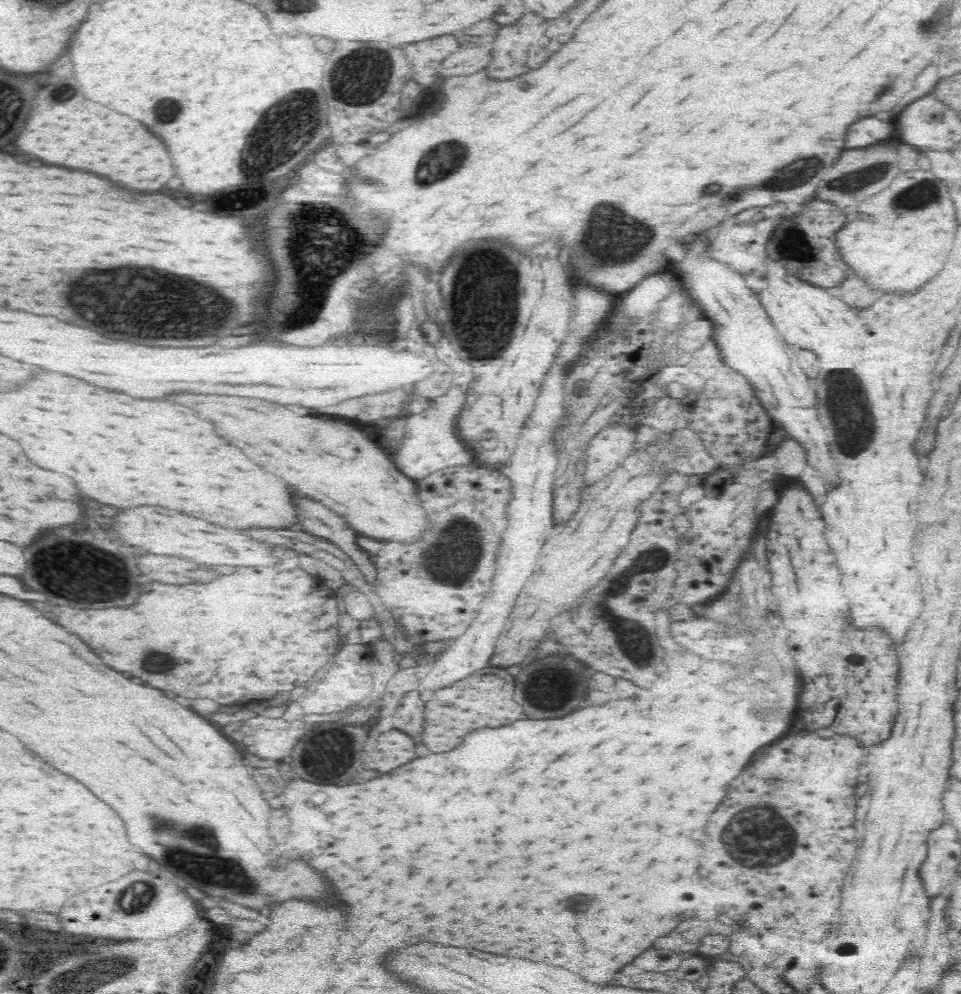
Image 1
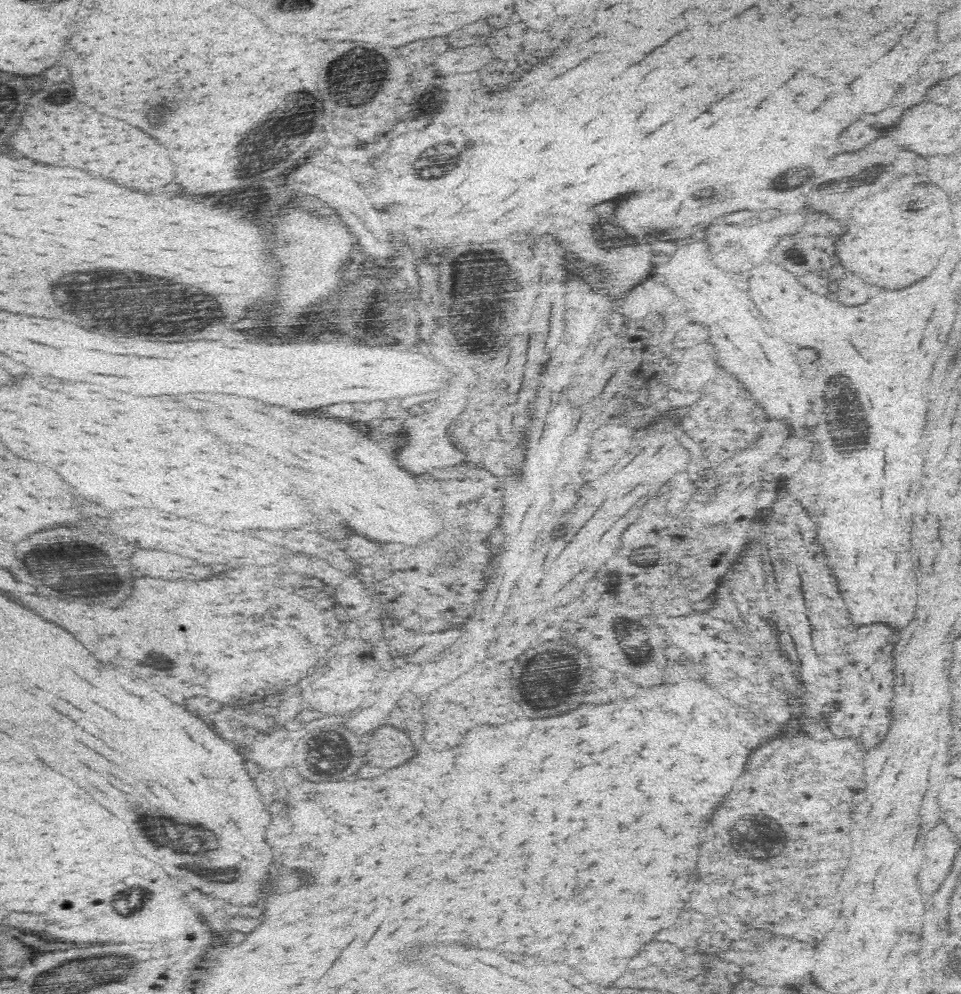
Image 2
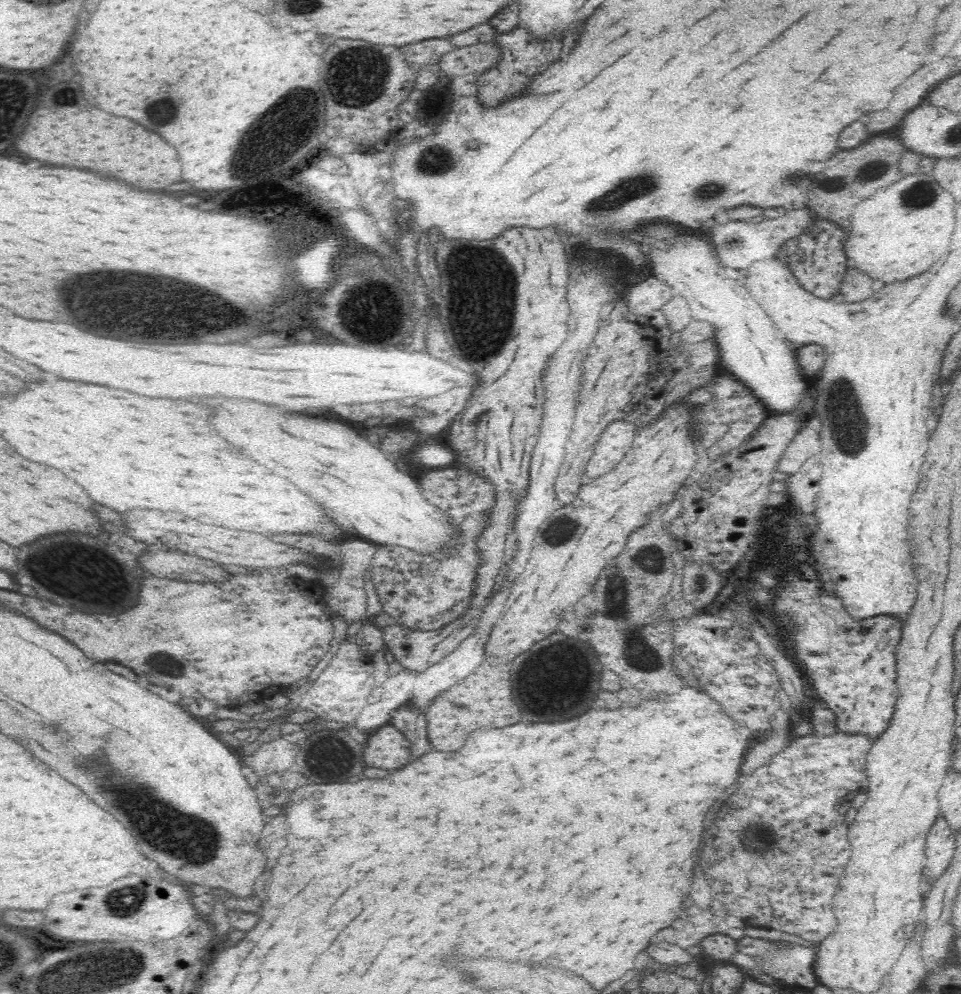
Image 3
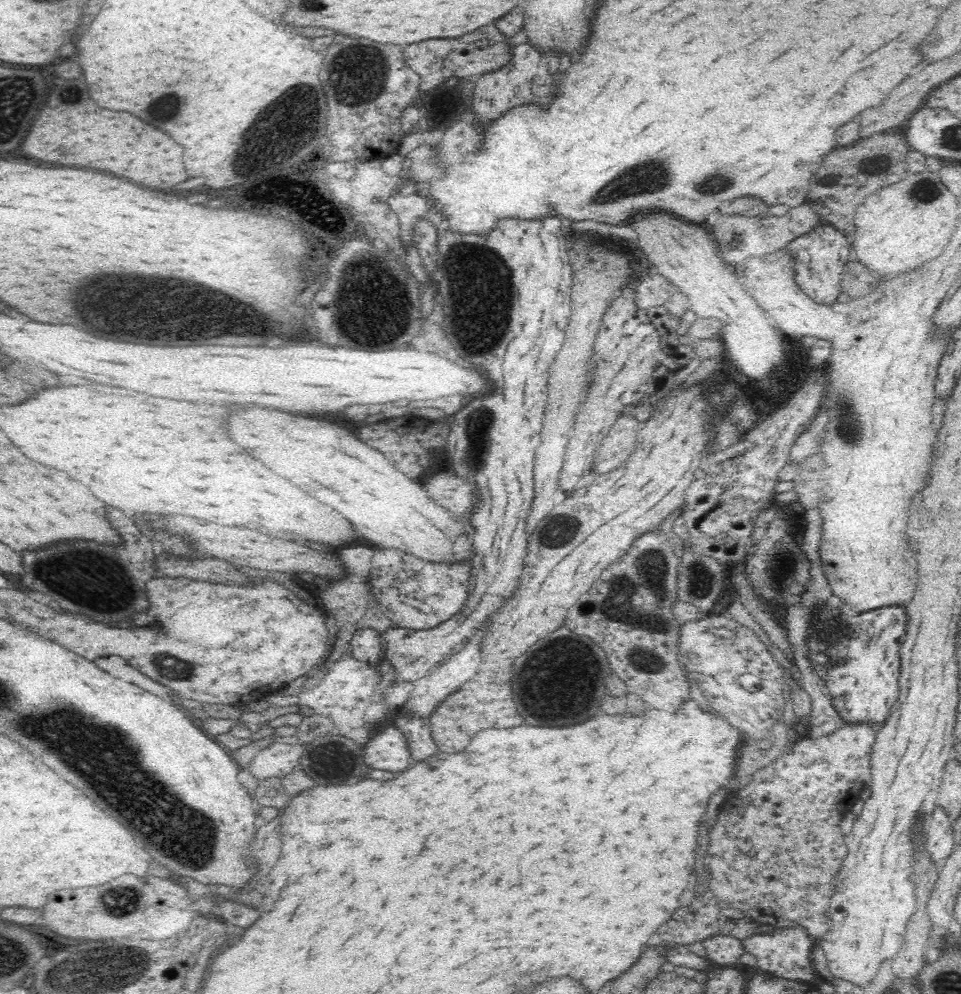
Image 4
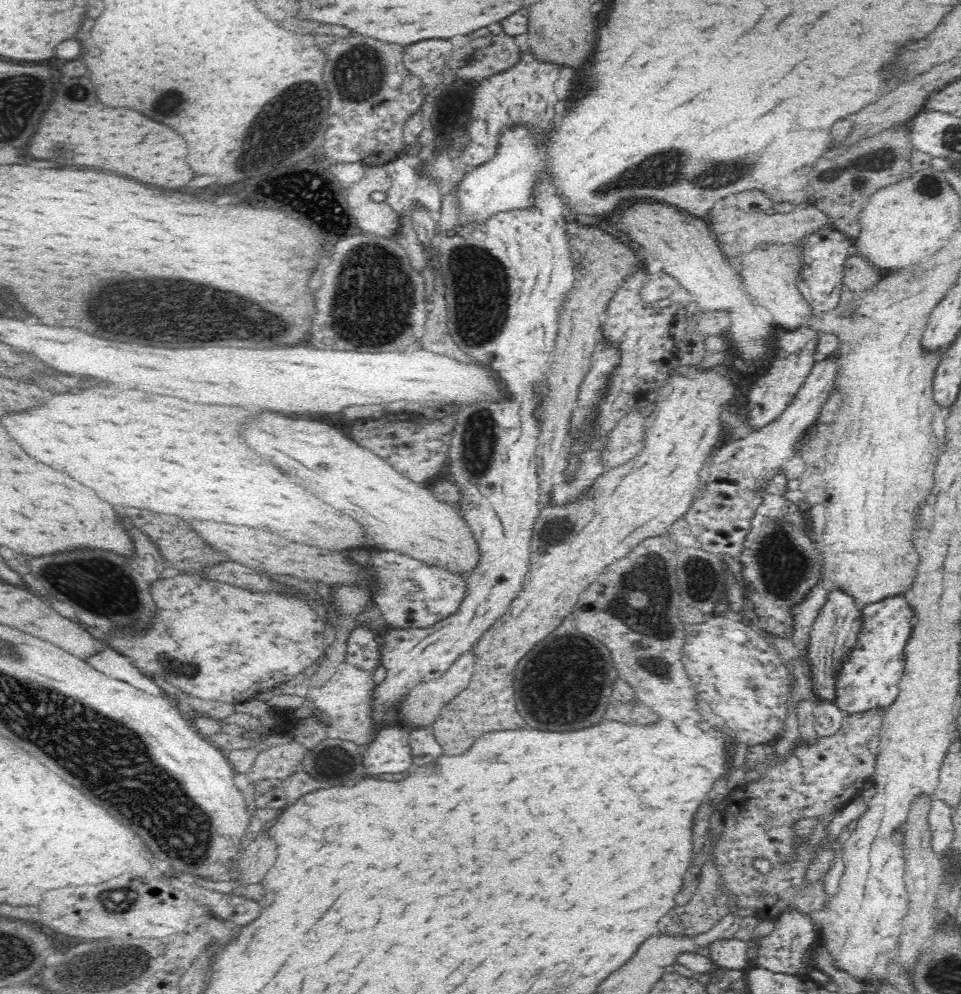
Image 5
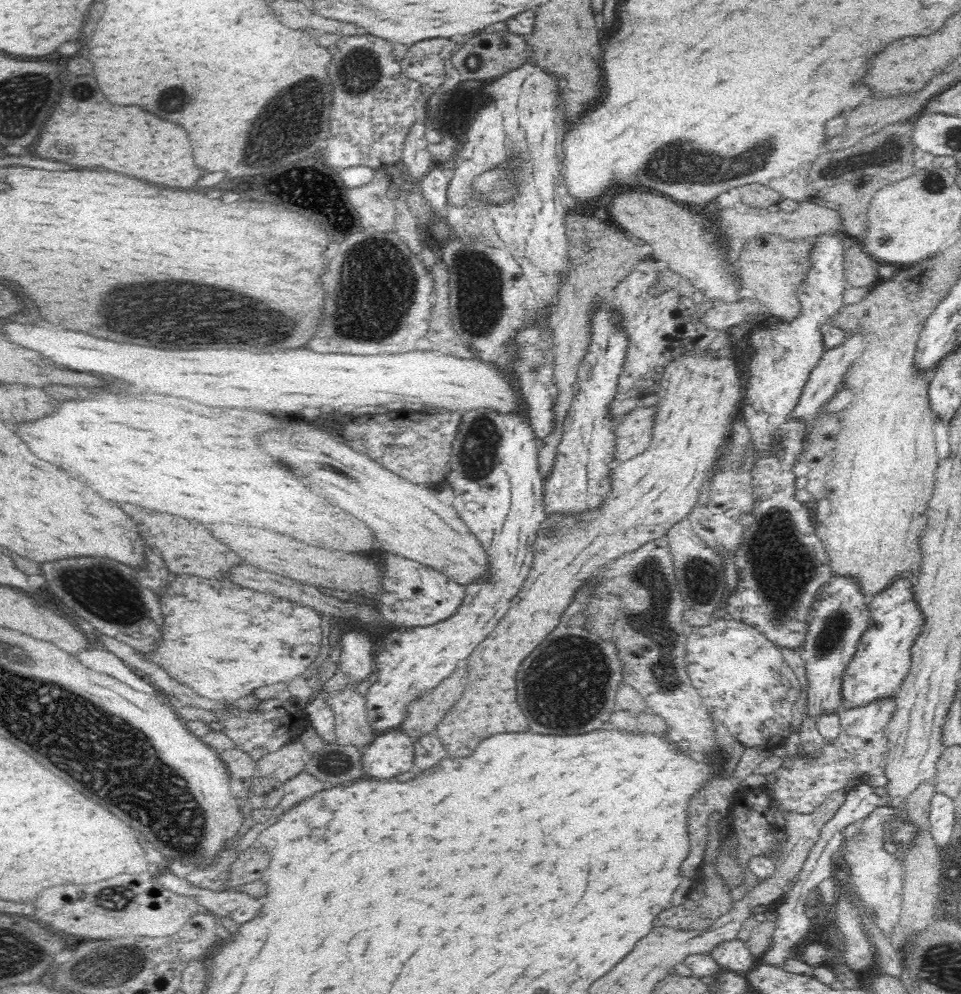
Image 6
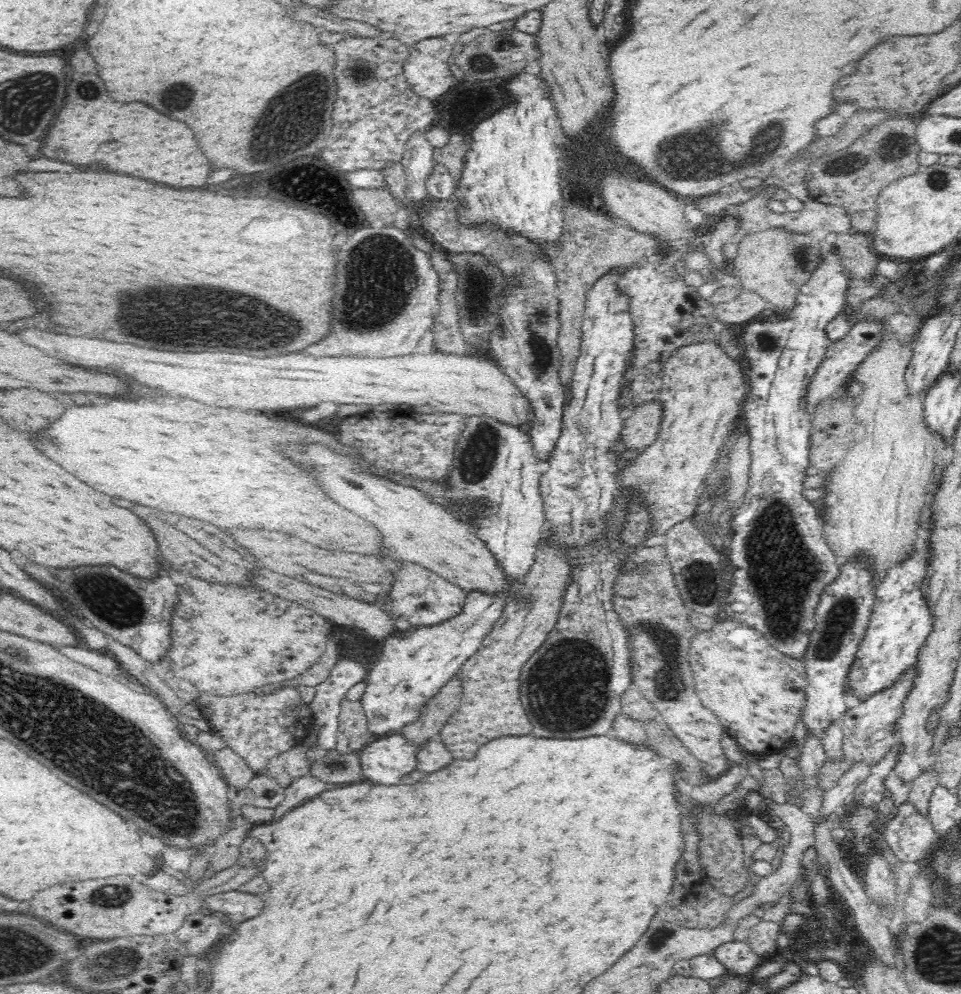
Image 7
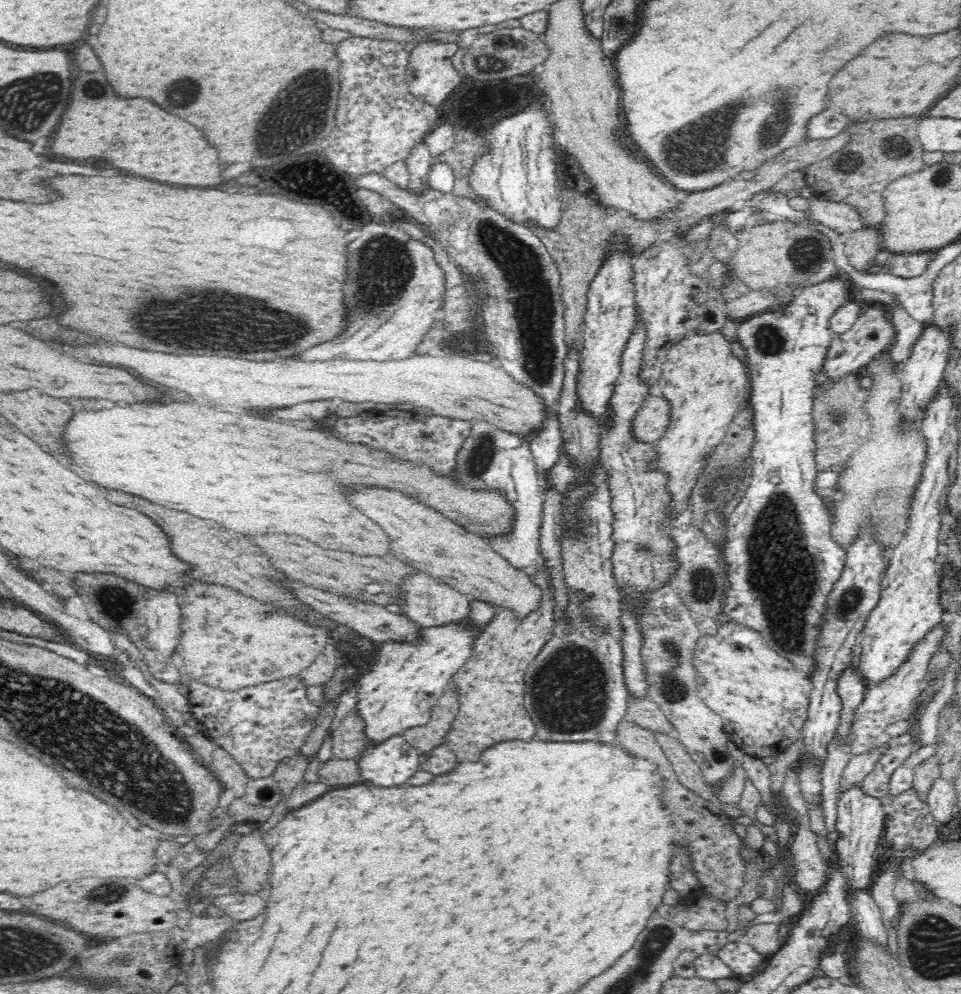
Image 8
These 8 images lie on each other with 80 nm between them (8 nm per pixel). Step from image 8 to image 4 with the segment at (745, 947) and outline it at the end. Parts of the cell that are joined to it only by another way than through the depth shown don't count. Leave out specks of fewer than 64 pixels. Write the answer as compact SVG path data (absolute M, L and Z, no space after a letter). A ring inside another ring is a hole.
M708 937L700 942L697 949L717 966L741 966L746 960L744 947L737 937Z

